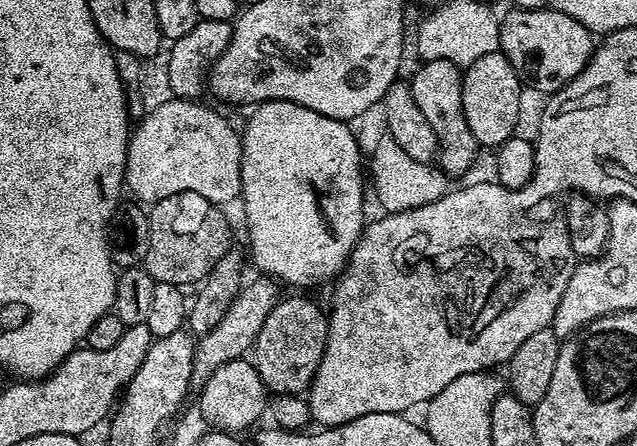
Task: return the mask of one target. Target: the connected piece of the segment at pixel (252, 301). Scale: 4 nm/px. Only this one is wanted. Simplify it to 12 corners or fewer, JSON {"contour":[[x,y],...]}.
{"contour":[[267,275],[247,282],[197,340],[193,386],[255,346],[278,300]]}

